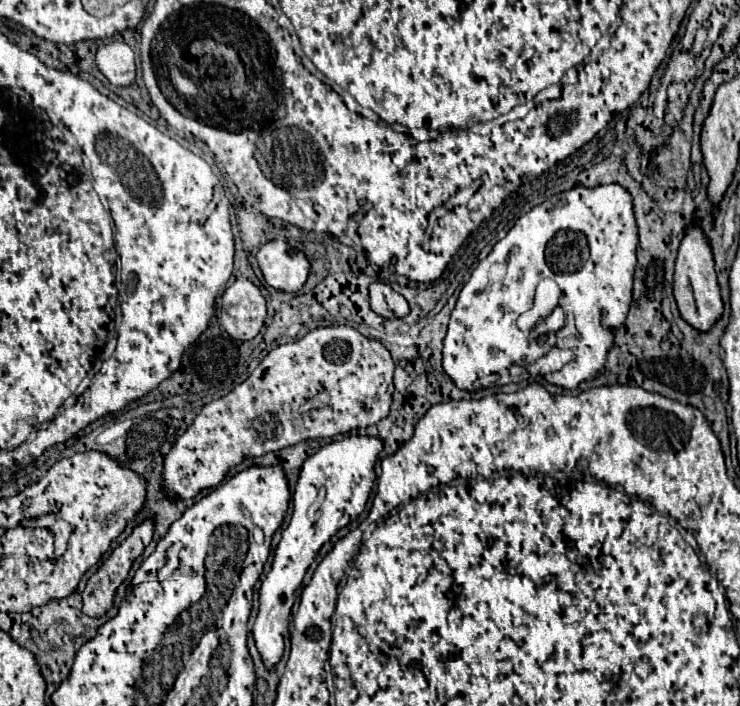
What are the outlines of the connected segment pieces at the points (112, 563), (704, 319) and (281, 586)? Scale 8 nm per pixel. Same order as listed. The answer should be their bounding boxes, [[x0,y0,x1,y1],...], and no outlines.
[[82,518,154,616],[672,226,724,332],[252,436,384,670]]

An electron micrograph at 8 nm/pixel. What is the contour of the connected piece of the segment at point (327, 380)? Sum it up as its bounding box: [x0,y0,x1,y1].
[162,326,394,502]

